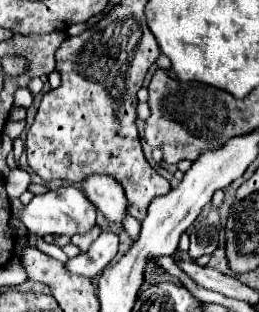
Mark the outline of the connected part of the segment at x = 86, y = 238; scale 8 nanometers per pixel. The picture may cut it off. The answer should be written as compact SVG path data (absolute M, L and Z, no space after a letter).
M95 225L94 229L90 233L82 233L82 235L74 235L72 237L72 243L78 245L82 249L82 253L86 253L86 249L92 245L92 241L95 241L100 235L101 229L98 225Z

